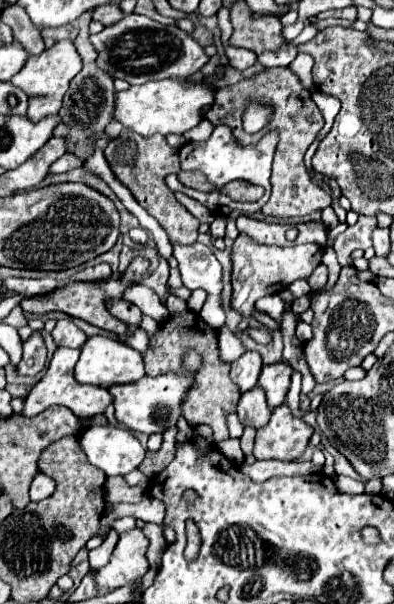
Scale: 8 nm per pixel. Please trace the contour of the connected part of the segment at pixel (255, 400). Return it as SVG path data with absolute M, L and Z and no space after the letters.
M256 387L250 393L242 393L240 403L238 403L238 417L244 427L260 429L268 423L272 411L266 403L266 395L262 387Z

